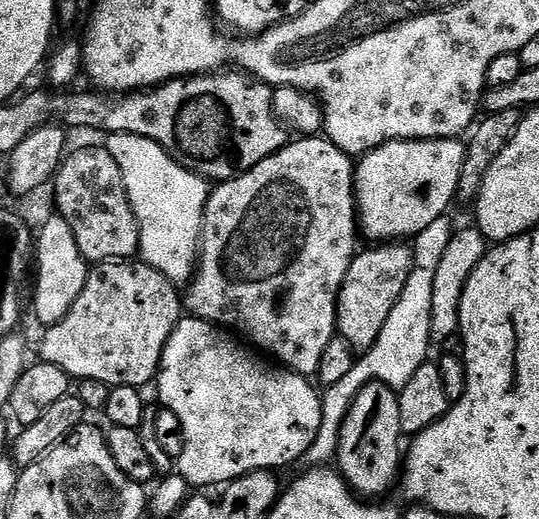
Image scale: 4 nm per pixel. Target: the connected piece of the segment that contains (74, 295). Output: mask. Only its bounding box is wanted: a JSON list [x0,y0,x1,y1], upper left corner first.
[32,216,88,328]

